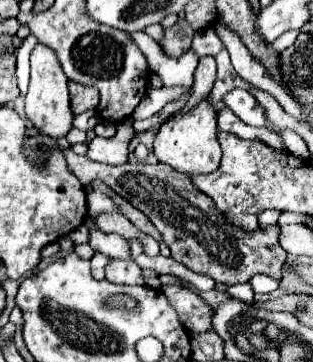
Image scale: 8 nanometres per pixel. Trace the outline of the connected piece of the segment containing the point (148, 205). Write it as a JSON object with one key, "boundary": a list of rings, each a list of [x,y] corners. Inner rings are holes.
{"boundary":[[[45,135],[29,137],[23,143],[23,153],[29,163],[41,165],[39,145],[45,144],[63,153],[67,161],[67,169],[85,185],[95,179],[103,181],[117,195],[127,199],[133,207],[143,211],[151,223],[159,229],[163,241],[171,249],[171,257],[195,273],[203,273],[213,277],[217,283],[235,285],[249,283],[253,275],[263,273],[273,279],[281,279],[281,269],[287,259],[287,253],[279,245],[279,227],[257,229],[253,233],[243,231],[221,217],[211,197],[205,197],[187,175],[169,169],[167,165],[141,165],[139,173],[125,173],[123,165],[105,165],[91,161],[85,155],[75,155],[71,149],[61,149],[53,139]]]}

